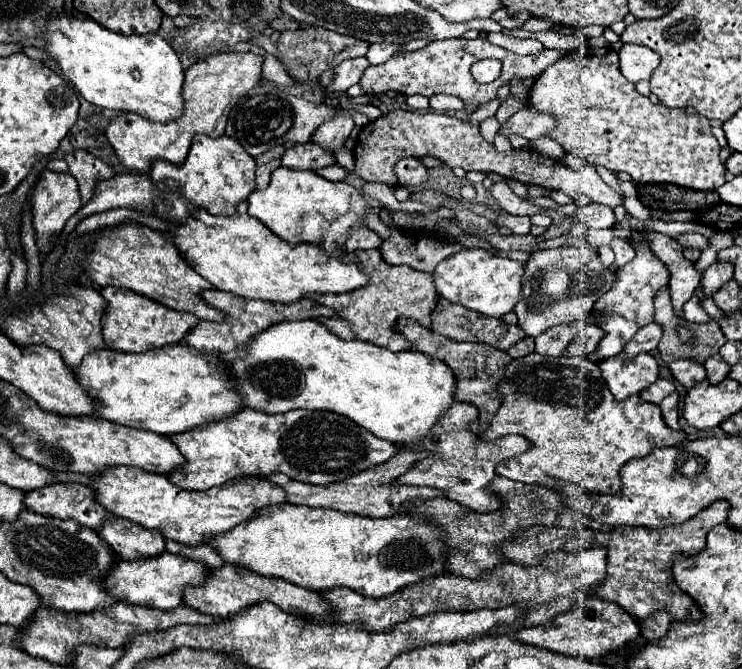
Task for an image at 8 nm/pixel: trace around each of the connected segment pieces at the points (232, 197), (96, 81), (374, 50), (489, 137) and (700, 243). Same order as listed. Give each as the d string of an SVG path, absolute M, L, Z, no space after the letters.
M196 136L190 154L186 156L184 164L176 166L166 160L154 160L148 176L158 184L158 188L164 188L166 180L174 180L178 186L178 194L170 192L168 202L156 202L158 216L172 218L176 222L184 222L188 218L188 204L200 206L208 210L210 214L228 216L236 210L238 202L246 200L248 194L254 190L254 170L256 162L254 158L232 138L220 136L220 138L208 138L208 136Z
M60 14L48 20L46 24L44 40L48 46L44 52L52 56L58 64L64 76L76 84L76 90L94 106L116 110L116 112L132 112L140 114L154 122L172 122L178 120L184 112L184 100L182 100L182 84L184 84L184 68L178 58L178 54L172 50L172 46L158 34L144 34L144 36L124 36L116 34L112 30L106 30L104 26L96 24L90 18L76 20L68 14Z
M370 44L370 50L366 54L366 58L370 60L370 64L384 64L390 56L398 54L404 48L404 44Z
M495 117L487 118L480 124L480 132L482 132L482 136L488 144L494 144L494 137L498 132L498 128L500 128L500 124L498 124Z
M686 232L686 234L680 234L680 236L676 236L676 242L680 244L680 246L692 246L692 248L698 248L698 250L704 250L706 246L708 246L708 240L706 240L706 236L702 236L702 234L698 234L698 232Z

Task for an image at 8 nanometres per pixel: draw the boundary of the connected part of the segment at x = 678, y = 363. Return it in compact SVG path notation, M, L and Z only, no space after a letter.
M674 360L668 364L672 376L684 386L684 388L692 388L698 382L702 382L706 378L706 370L704 366L700 366L698 362L692 360Z

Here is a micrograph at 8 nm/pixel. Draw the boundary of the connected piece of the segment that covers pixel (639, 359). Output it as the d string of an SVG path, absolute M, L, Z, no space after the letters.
M618 354L616 358L602 360L600 370L616 400L640 394L658 380L658 362L650 354L638 354L632 362L622 360Z

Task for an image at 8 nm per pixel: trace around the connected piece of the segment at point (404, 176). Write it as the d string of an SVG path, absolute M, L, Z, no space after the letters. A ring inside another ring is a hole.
M404 158L396 164L396 176L400 186L420 186L428 180L428 168L420 158Z

